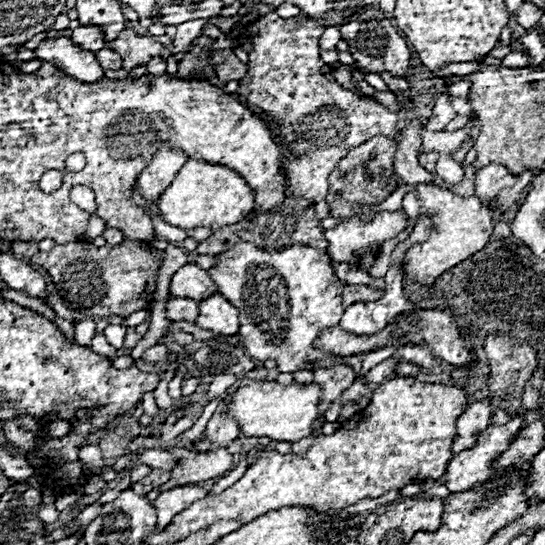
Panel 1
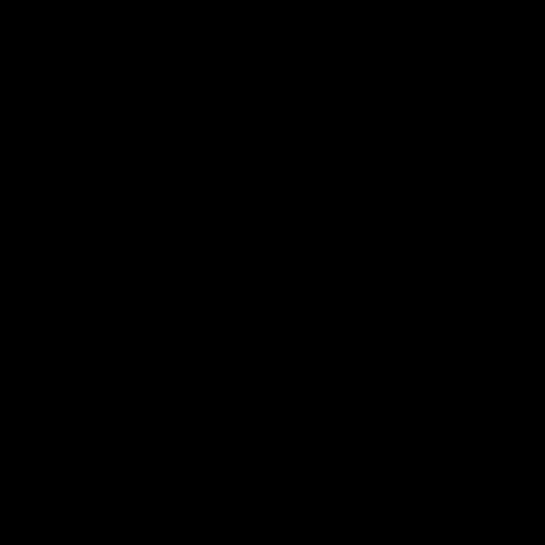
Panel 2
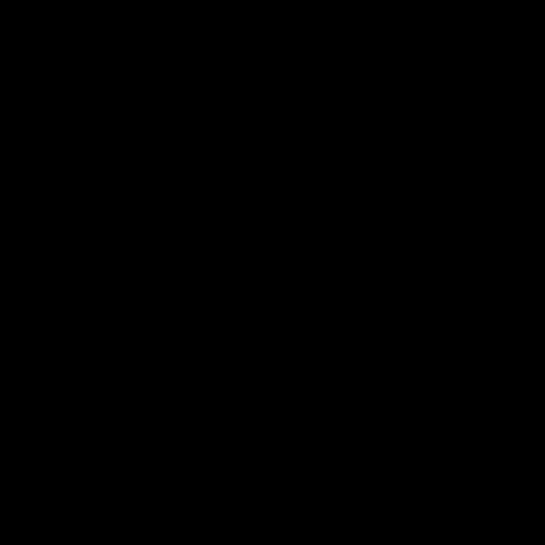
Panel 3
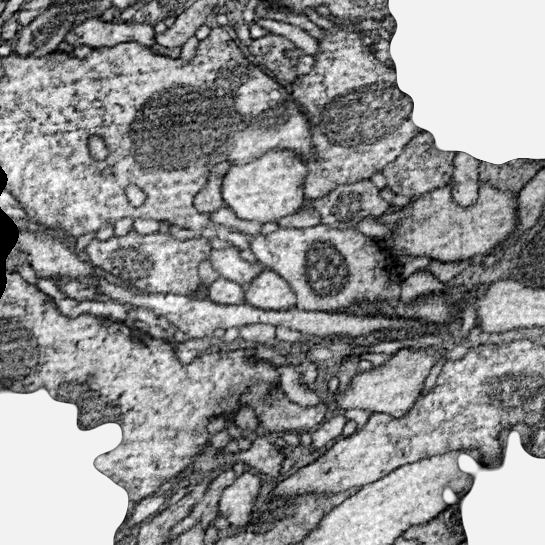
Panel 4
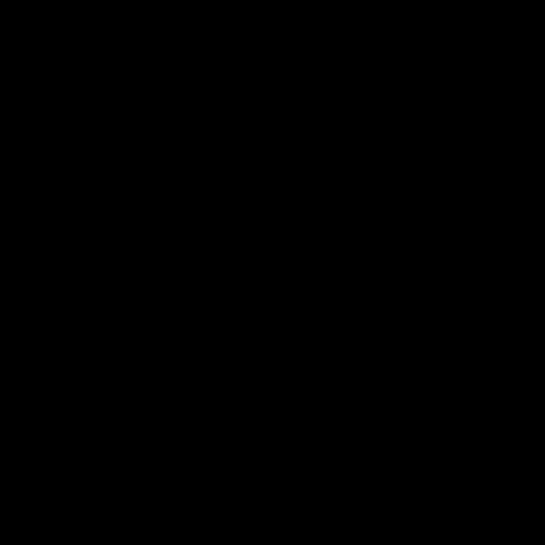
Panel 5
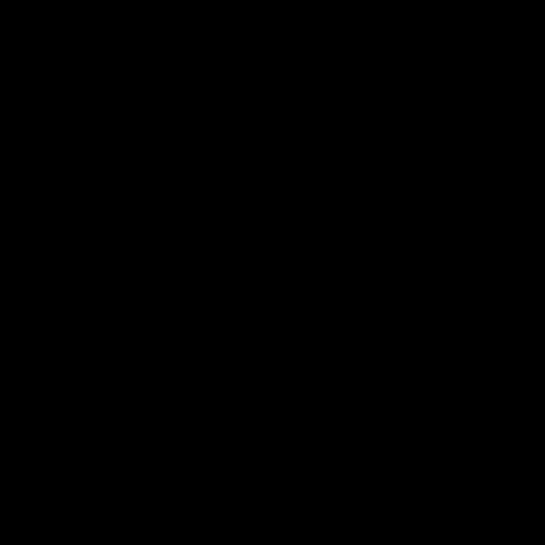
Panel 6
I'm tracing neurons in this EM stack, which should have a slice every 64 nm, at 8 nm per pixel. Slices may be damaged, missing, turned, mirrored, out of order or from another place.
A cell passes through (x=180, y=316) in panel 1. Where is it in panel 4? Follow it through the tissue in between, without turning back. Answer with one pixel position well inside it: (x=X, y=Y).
(x=222, y=292)

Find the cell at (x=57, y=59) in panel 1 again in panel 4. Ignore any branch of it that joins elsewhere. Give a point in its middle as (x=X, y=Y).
(x=96, y=34)

